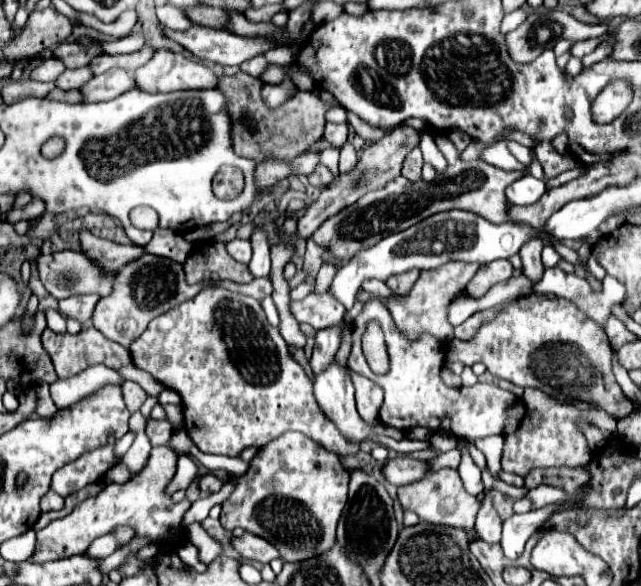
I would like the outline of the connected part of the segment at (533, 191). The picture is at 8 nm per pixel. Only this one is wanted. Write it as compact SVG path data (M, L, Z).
M524 174L506 188L506 198L512 204L526 206L526 204L534 204L544 192L546 192L544 180L538 180L532 174Z

